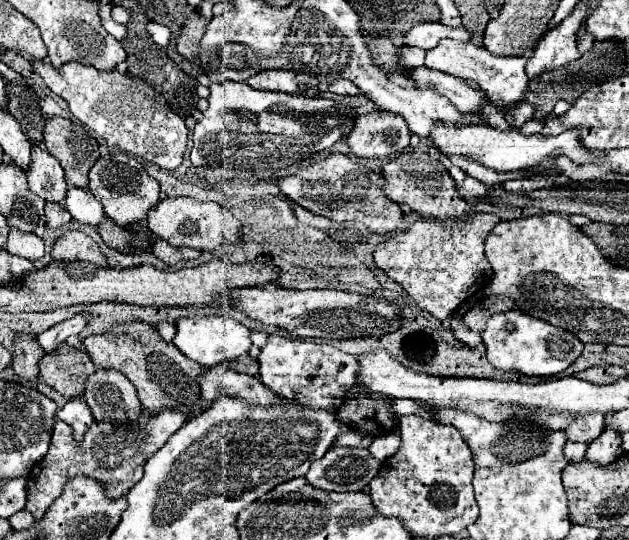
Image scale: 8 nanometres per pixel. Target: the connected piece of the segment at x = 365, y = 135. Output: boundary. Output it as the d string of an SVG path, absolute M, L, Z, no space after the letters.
M391 112L363 114L357 116L347 144L359 158L395 158L409 146L409 128Z

